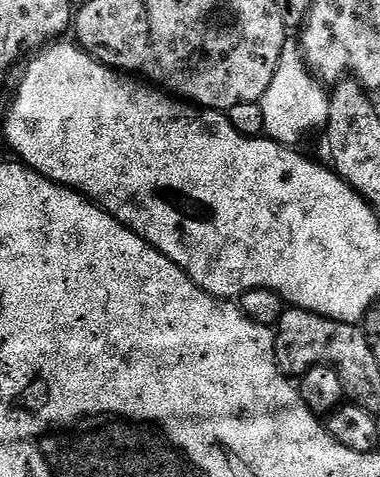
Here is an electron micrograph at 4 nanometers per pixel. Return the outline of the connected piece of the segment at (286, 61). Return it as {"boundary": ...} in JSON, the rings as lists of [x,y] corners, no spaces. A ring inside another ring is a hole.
{"boundary":[[[287,45],[282,51],[282,56],[278,62],[276,73],[272,77],[272,85],[264,93],[260,101],[263,109],[263,129],[267,139],[275,139],[283,147],[291,149],[299,146],[301,139],[306,139],[310,134],[321,132],[326,123],[330,120],[330,96],[327,88],[311,74],[309,68],[302,57],[302,52],[294,45]]]}

